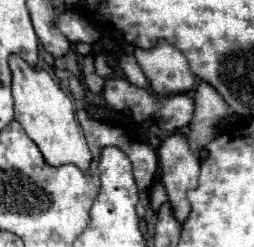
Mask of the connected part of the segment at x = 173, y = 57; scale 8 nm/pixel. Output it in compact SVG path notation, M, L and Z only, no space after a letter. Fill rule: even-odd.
M159 40L151 50L135 48L133 54L149 80L151 92L167 96L193 90L195 76L189 70L187 58L165 40Z

